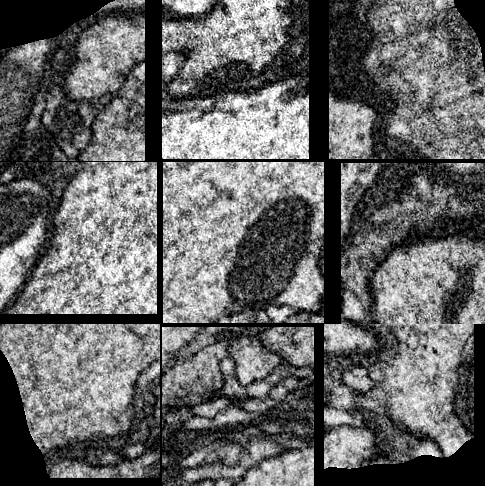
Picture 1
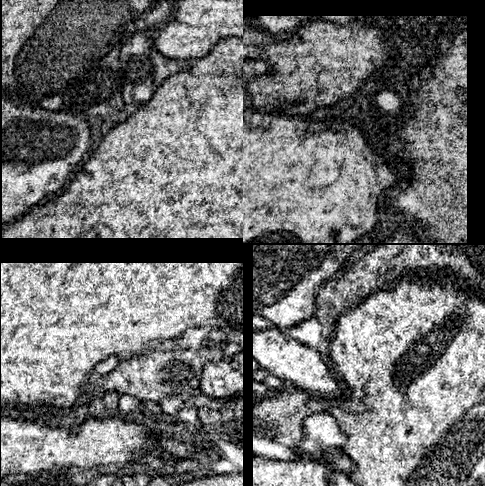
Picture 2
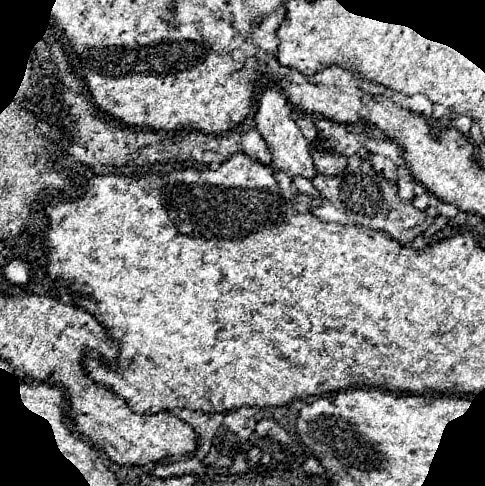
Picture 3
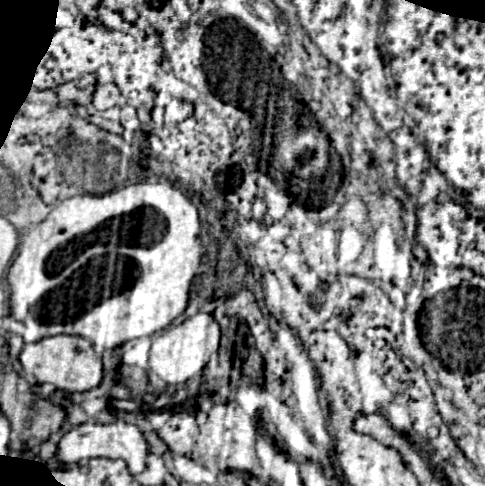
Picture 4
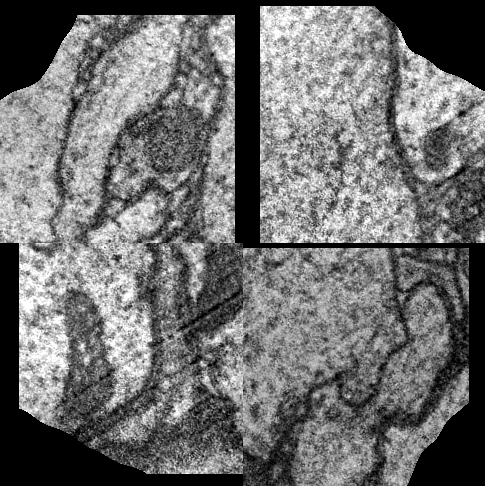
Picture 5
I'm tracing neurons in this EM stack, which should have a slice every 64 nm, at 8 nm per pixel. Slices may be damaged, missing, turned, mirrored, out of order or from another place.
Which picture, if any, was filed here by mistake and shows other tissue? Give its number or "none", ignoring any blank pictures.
4

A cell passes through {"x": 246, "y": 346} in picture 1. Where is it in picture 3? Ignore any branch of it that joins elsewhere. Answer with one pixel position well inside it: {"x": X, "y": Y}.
{"x": 330, "y": 163}

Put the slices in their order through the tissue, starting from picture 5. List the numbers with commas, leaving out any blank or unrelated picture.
5, 3, 2, 1

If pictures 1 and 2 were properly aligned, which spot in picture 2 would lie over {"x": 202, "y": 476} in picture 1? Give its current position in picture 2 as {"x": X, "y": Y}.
{"x": 137, "y": 469}

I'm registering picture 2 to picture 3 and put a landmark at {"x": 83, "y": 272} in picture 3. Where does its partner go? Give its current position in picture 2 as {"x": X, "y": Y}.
{"x": 335, "y": 140}

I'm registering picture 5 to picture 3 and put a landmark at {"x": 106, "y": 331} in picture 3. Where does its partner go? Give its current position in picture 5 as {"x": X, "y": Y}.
{"x": 327, "y": 376}

